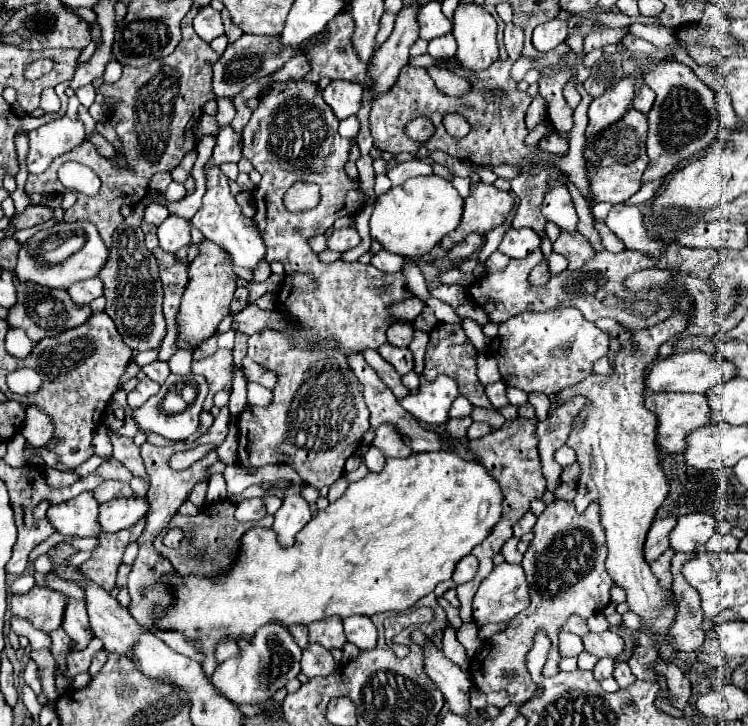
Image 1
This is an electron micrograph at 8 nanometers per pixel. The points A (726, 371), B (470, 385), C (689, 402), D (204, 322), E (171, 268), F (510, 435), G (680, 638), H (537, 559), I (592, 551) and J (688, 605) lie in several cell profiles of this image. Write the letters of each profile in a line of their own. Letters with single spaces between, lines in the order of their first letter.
A
B
C
D
E
F
G J
H I

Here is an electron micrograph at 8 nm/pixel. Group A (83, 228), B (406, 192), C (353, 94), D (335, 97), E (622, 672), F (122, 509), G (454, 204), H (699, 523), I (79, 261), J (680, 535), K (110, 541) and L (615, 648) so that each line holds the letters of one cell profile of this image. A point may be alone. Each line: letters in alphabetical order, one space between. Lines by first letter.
A I
B G
C D
E
F
H J
K
L

